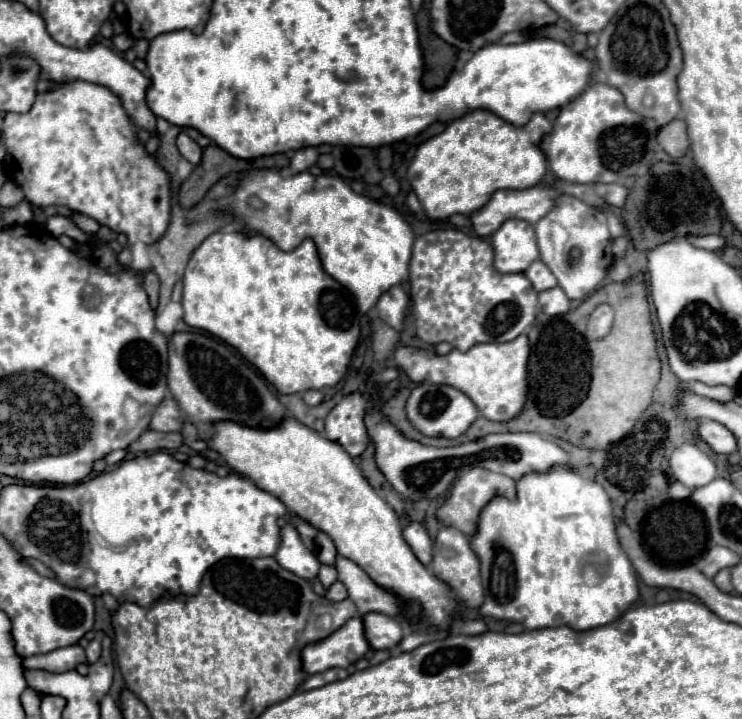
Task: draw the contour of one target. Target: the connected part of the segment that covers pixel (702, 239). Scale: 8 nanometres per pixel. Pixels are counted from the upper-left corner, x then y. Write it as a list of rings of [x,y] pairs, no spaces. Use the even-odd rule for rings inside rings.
[[[692,236],[690,242],[698,244],[700,248],[710,248],[710,250],[724,248],[724,240],[720,236]]]

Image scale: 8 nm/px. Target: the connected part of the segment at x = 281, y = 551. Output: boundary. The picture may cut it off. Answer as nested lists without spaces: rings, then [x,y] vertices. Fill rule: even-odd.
[[[286,524],[282,528],[282,544],[274,556],[282,568],[294,572],[296,576],[306,578],[308,582],[318,576],[320,562],[316,556],[302,544],[296,528],[292,524]]]

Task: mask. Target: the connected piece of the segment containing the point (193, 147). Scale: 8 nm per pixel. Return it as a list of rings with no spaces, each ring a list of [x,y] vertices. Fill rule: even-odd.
[[[180,132],[180,136],[178,136],[178,150],[180,150],[180,154],[182,154],[188,162],[192,162],[192,164],[198,164],[198,162],[200,162],[202,148],[200,148],[186,132]]]

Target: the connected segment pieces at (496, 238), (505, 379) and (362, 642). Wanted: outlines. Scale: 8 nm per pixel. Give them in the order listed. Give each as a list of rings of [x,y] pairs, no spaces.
[[[508,220],[490,238],[494,268],[502,274],[524,272],[538,258],[534,228],[524,220]]]
[[[522,334],[512,342],[490,342],[490,344],[476,344],[468,352],[452,350],[446,356],[426,354],[414,348],[398,348],[394,352],[394,362],[400,370],[404,370],[410,380],[414,382],[436,382],[436,384],[450,384],[462,390],[476,408],[488,420],[508,422],[520,416],[526,400],[528,400],[528,358],[530,358],[530,342],[528,336]]]
[[[354,616],[326,640],[304,648],[304,670],[308,674],[316,674],[334,666],[348,668],[350,664],[360,660],[368,650],[370,644],[364,634],[364,620],[362,616]]]

